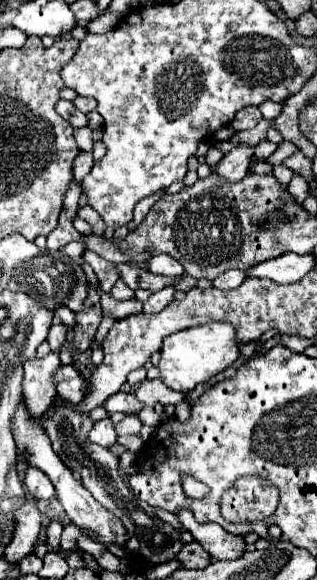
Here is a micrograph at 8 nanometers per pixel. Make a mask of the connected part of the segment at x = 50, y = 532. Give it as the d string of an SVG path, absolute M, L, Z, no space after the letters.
M50 522L50 526L46 528L46 542L52 550L60 548L60 534L62 534L62 524Z

